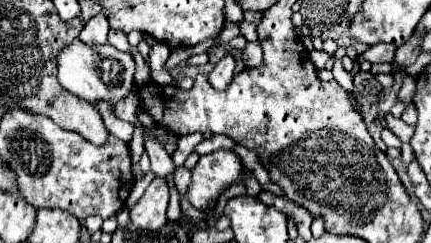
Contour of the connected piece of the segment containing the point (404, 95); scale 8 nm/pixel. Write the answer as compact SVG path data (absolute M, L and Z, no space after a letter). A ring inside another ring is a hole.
M402 72L402 88L400 88L400 92L398 92L398 98L400 100L404 100L404 102L408 102L410 104L410 100L412 100L412 96L414 96L414 78L412 76L408 76L406 72Z

